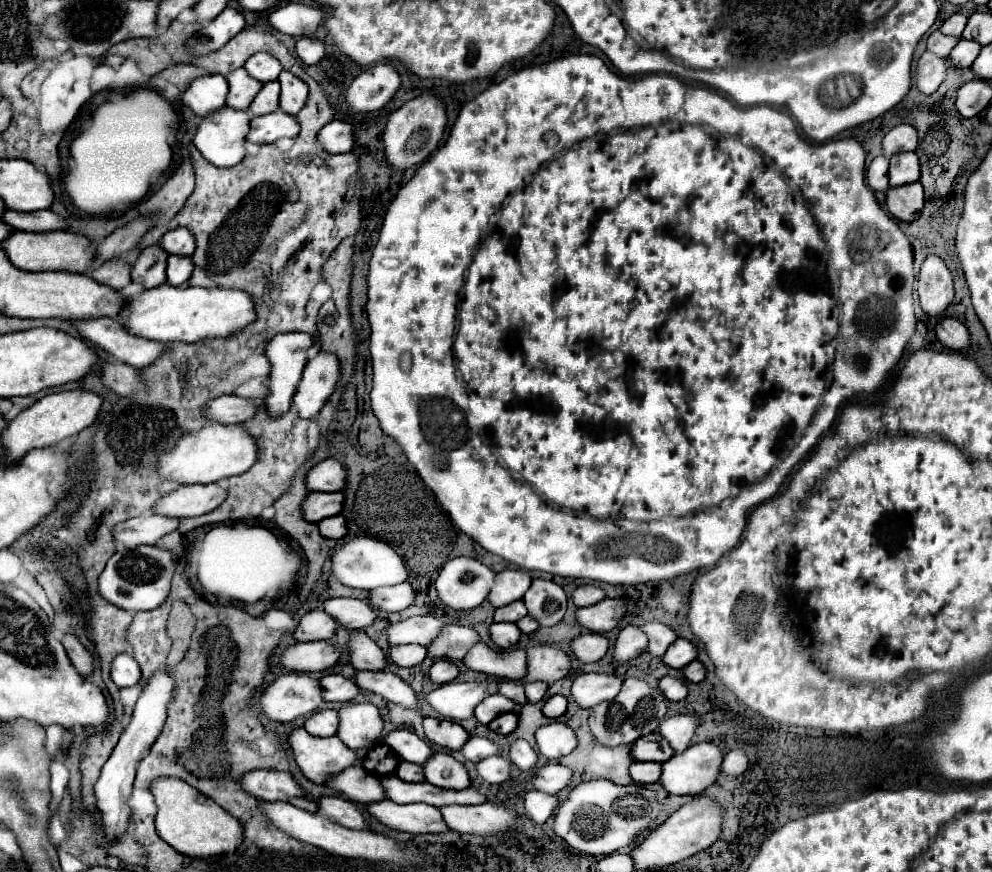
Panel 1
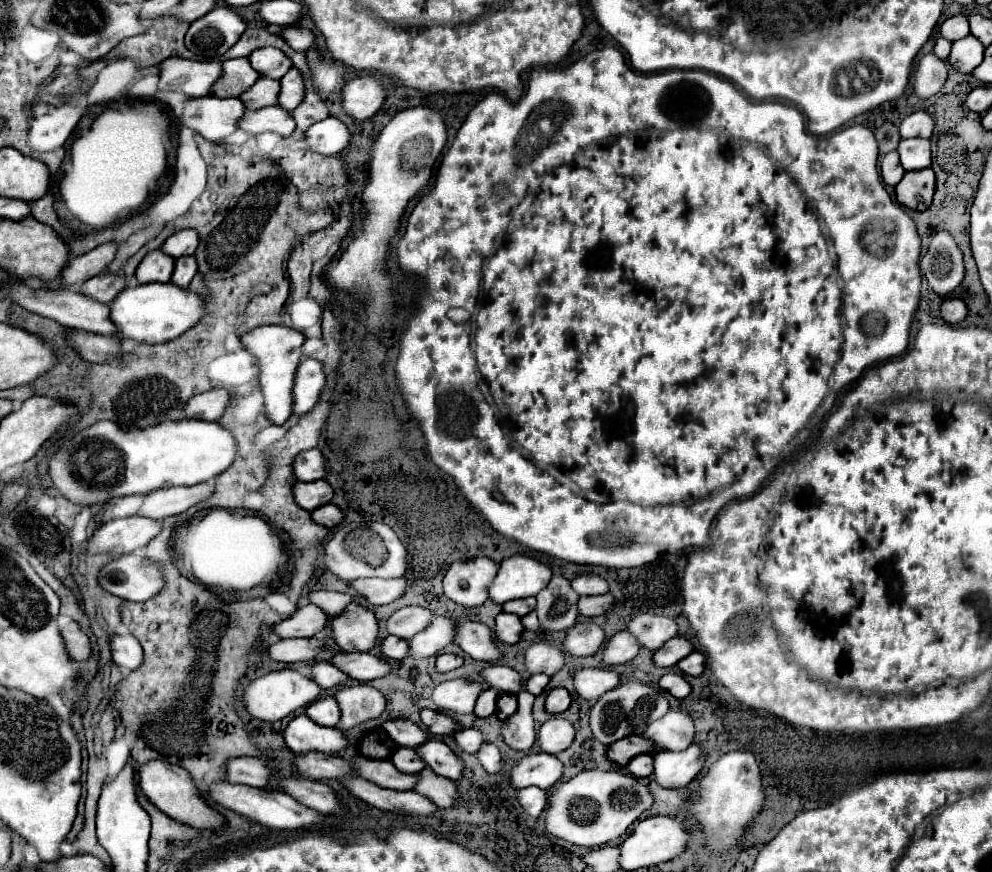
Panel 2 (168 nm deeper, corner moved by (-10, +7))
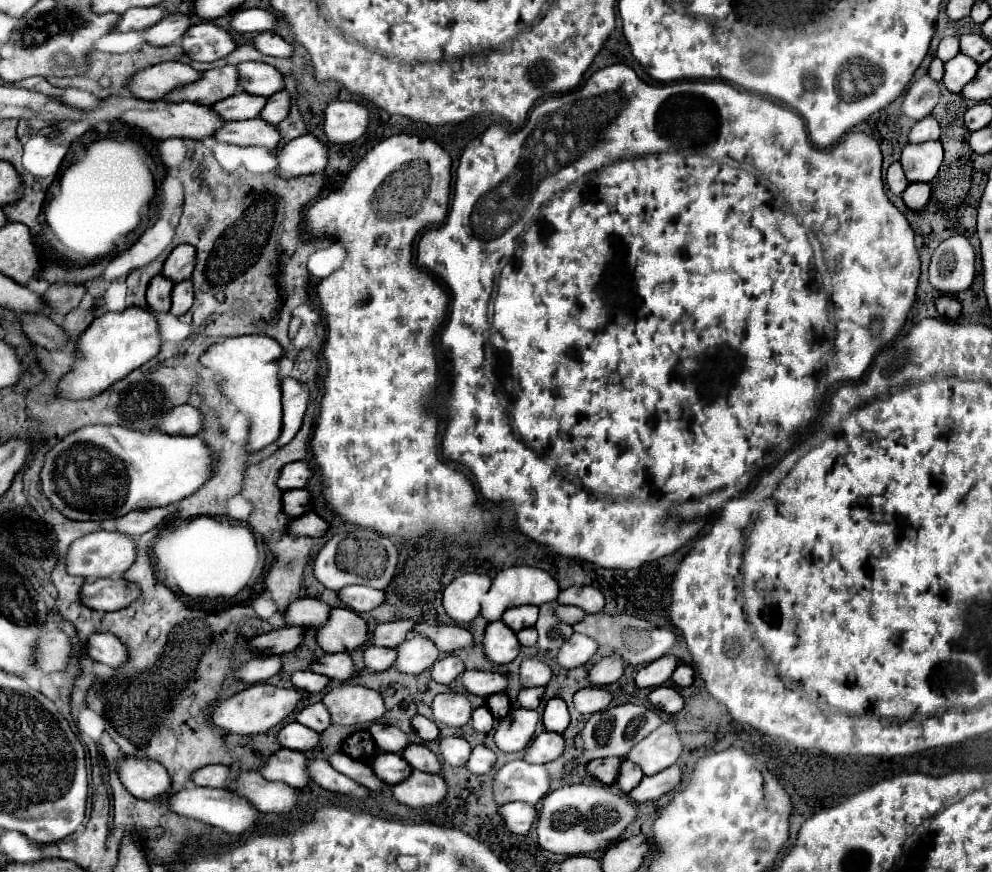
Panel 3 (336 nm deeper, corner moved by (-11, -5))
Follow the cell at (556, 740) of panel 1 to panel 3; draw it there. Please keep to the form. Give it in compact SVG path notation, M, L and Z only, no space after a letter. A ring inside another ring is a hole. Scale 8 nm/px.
M542 732L534 738L534 742L526 750L526 762L530 764L546 764L562 756L566 748L566 740L562 734L556 732Z

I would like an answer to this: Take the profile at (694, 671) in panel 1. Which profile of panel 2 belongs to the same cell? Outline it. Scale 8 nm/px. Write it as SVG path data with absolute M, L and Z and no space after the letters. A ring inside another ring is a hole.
M691 652L677 666L681 668L681 672L685 672L689 676L699 676L703 672L703 664L705 664L705 656L701 652Z

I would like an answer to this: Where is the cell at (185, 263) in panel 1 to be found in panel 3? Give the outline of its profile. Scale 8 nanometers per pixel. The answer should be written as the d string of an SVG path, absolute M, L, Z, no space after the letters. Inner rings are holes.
M190 280L176 282L174 288L172 288L172 308L170 308L170 312L174 316L180 316L180 314L188 312L190 306L192 306L192 298L194 298L192 282Z

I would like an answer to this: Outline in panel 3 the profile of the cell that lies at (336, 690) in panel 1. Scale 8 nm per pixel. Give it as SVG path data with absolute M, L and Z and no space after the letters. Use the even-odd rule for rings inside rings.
M304 670L304 672L292 674L292 684L300 690L306 690L306 692L322 692L328 688L330 678L316 674L316 672L310 672L310 670Z

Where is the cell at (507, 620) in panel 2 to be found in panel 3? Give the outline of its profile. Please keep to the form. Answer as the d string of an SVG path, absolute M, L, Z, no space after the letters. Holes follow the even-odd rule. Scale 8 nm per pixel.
M502 620L490 622L484 636L484 652L486 658L494 664L508 664L520 652L520 642L516 632L510 630Z

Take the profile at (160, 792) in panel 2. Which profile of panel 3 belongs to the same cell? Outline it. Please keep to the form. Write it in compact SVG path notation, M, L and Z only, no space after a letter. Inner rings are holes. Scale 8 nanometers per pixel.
M124 756L118 774L126 790L140 800L158 800L170 790L170 776L162 764Z

